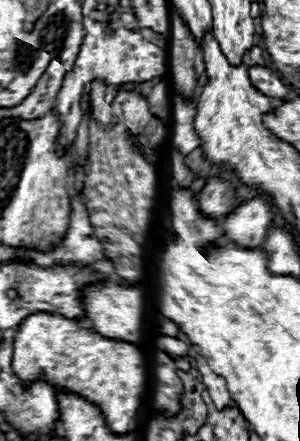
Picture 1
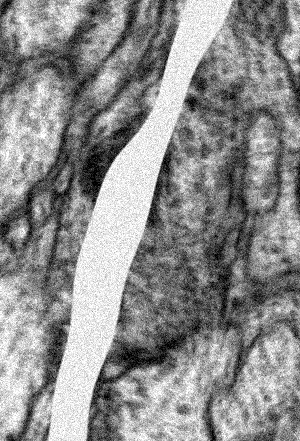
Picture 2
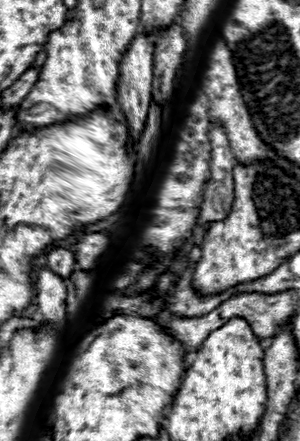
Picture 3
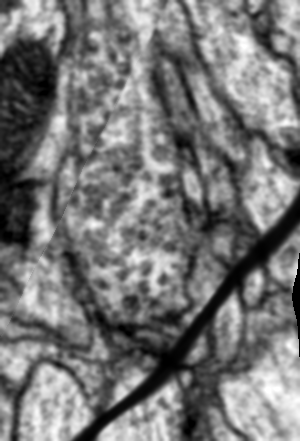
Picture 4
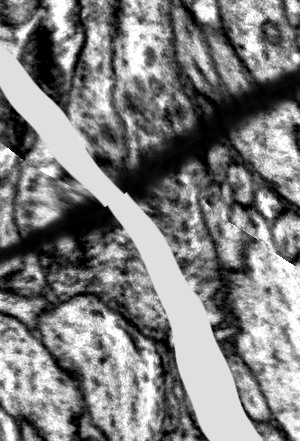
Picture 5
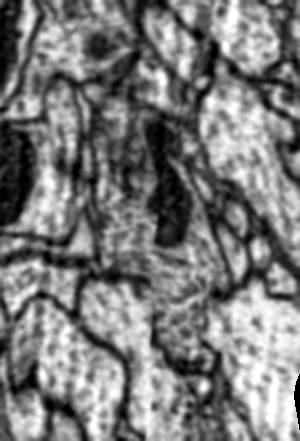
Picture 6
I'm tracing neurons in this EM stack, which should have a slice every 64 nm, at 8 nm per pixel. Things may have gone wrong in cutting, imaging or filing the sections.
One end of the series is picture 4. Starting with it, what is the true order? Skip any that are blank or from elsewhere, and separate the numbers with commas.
4, 3, 5, 2, 6, 1

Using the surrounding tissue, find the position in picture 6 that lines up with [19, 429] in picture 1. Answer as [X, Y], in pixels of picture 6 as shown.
[8, 417]

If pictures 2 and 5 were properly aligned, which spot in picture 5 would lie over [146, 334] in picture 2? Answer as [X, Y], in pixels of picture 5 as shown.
[134, 298]

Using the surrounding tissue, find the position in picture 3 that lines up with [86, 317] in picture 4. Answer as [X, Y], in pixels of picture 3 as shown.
[192, 283]

